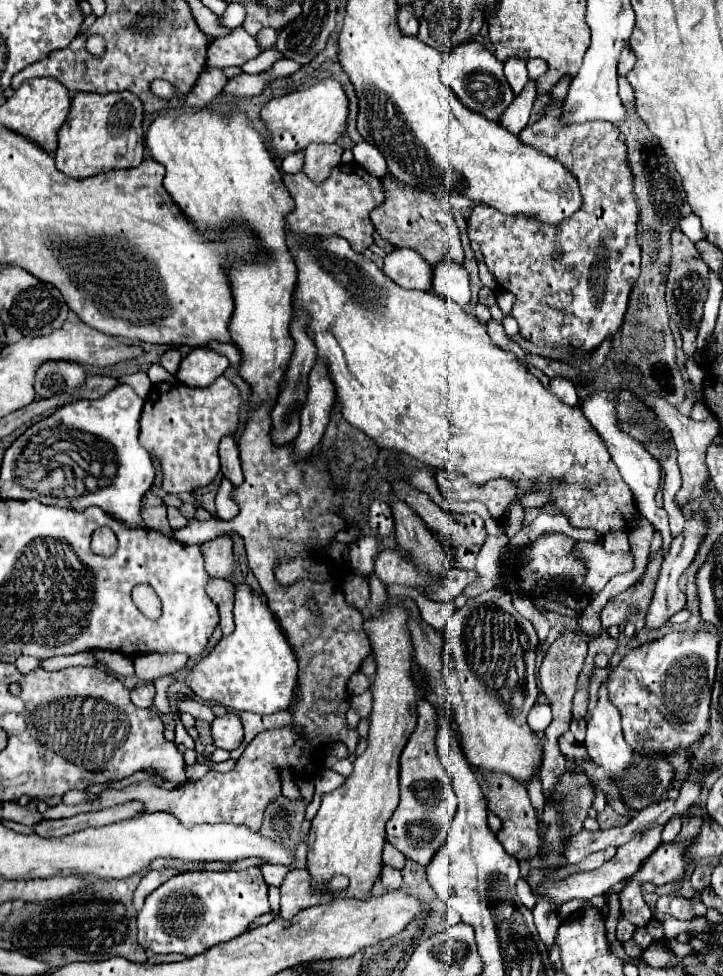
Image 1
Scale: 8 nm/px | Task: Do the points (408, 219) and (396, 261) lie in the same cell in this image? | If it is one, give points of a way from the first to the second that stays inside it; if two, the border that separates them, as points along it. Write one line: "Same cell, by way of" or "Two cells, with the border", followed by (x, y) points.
Two cells, with the border (393, 248), (410, 248), (411, 250), (415, 250), (415, 252), (418, 252), (430, 265), (432, 265)

